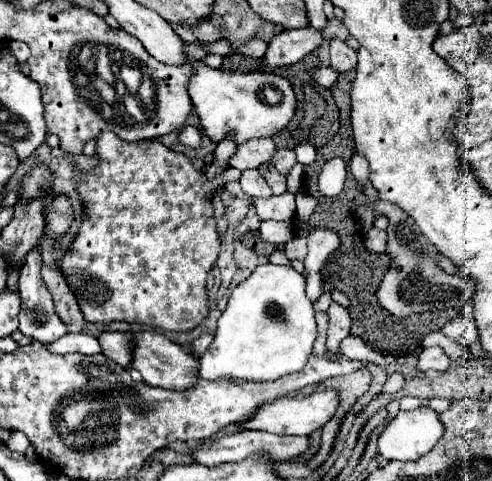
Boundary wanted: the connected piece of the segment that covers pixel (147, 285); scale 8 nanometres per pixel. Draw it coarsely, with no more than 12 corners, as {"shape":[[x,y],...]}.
{"shape":[[102,133],[60,257],[88,321],[208,315],[216,187]]}

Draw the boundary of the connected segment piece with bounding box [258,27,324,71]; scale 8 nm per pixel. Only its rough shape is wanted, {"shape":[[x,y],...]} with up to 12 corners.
{"shape":[[282,31],[268,43],[258,71],[276,71],[312,53],[322,33]]}

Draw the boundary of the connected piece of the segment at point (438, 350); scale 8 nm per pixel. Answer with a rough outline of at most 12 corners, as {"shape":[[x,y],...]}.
{"shape":[[426,347],[420,353],[420,371],[446,371],[450,357],[442,347]]}

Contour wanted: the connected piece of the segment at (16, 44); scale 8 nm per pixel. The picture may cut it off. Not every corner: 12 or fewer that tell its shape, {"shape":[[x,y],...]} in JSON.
{"shape":[[10,41],[10,49],[20,63],[30,55],[24,41]]}

